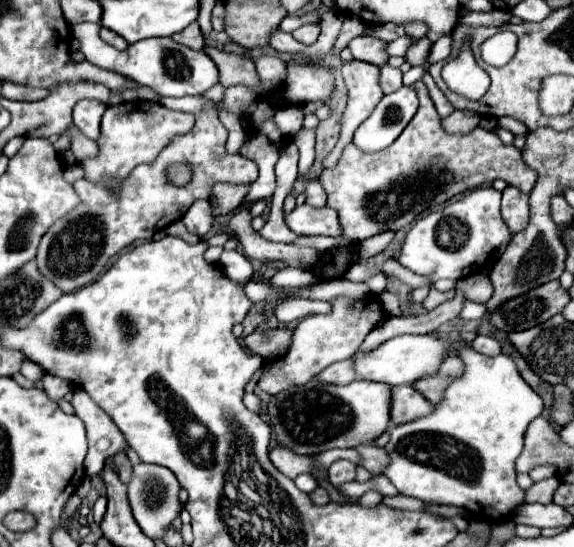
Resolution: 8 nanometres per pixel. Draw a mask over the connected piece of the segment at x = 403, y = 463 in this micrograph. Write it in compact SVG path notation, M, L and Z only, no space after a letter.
M460 346L458 356L464 362L464 372L462 376L452 380L452 384L444 392L444 398L436 404L432 414L386 430L390 434L390 440L384 450L390 462L384 468L384 474L390 478L400 494L436 504L464 506L466 510L478 516L482 513L482 517L493 521L510 515L518 504L524 502L524 492L516 484L514 464L524 448L526 428L536 416L540 416L544 402L522 380L512 358L504 354L488 358L484 354L476 354L468 346Z

